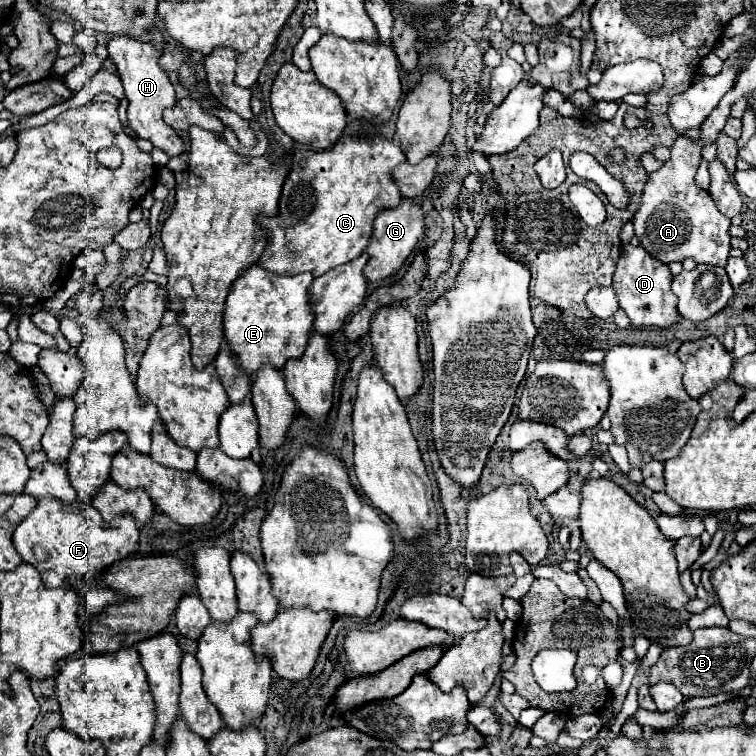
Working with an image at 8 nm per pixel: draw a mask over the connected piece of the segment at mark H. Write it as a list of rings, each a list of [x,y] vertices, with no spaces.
[[[157,27],[149,29],[149,41],[137,41],[135,37],[129,37],[129,35],[117,35],[117,37],[111,37],[111,41],[107,43],[109,59],[115,61],[123,89],[125,89],[125,97],[129,99],[129,107],[127,107],[129,127],[139,137],[149,139],[155,147],[163,149],[169,157],[175,157],[185,151],[185,143],[161,119],[163,109],[173,107],[173,103],[175,103],[173,85],[171,85],[167,73],[159,67],[159,57],[163,53],[163,47],[165,47],[165,37]]]

